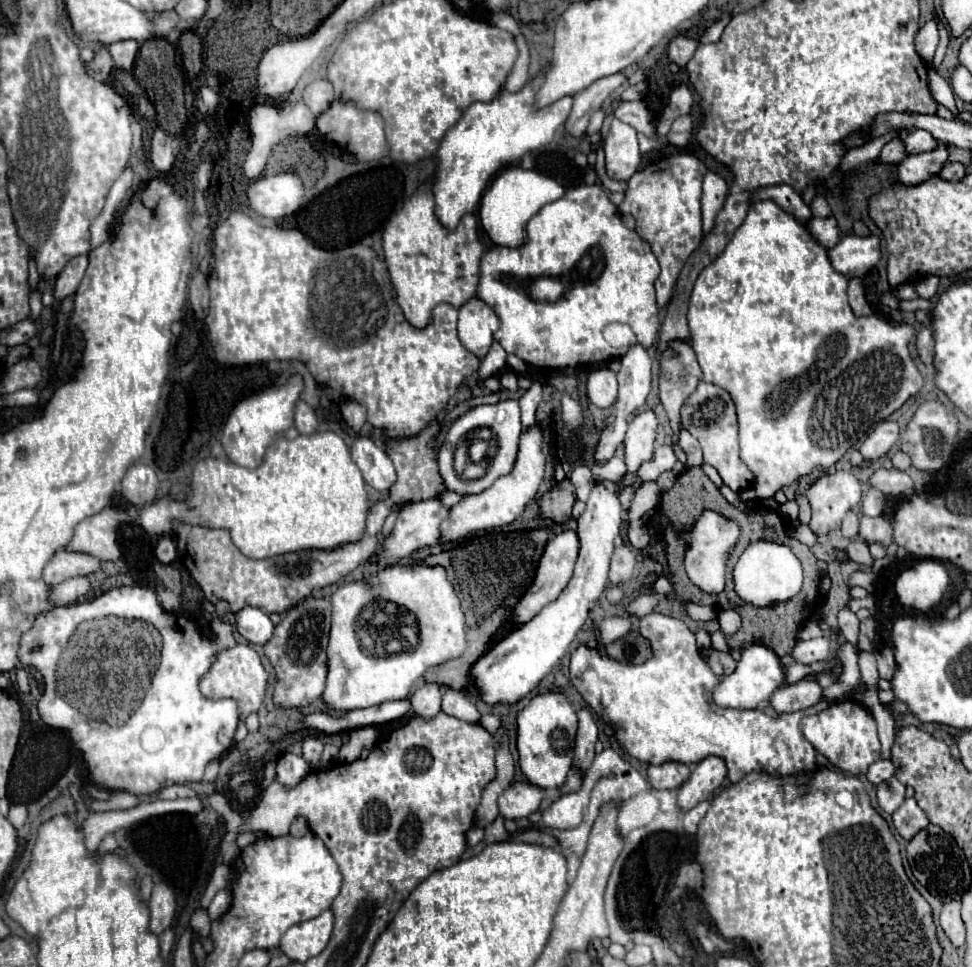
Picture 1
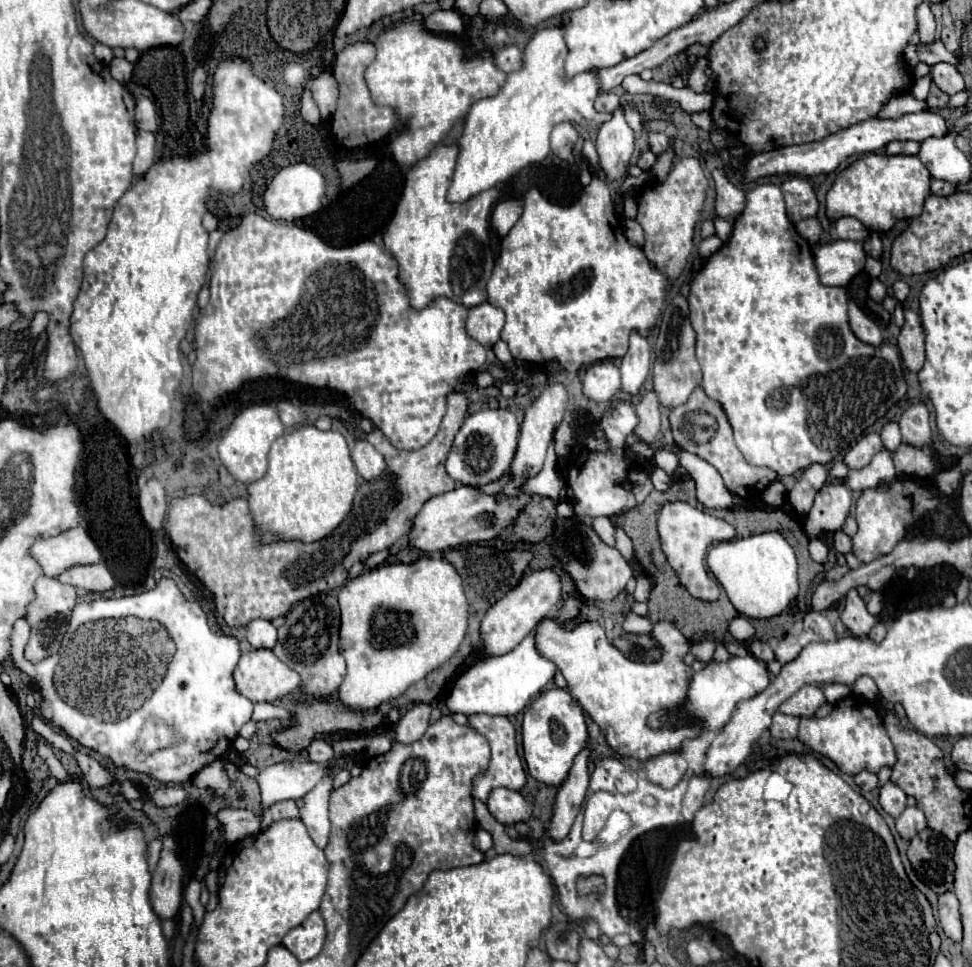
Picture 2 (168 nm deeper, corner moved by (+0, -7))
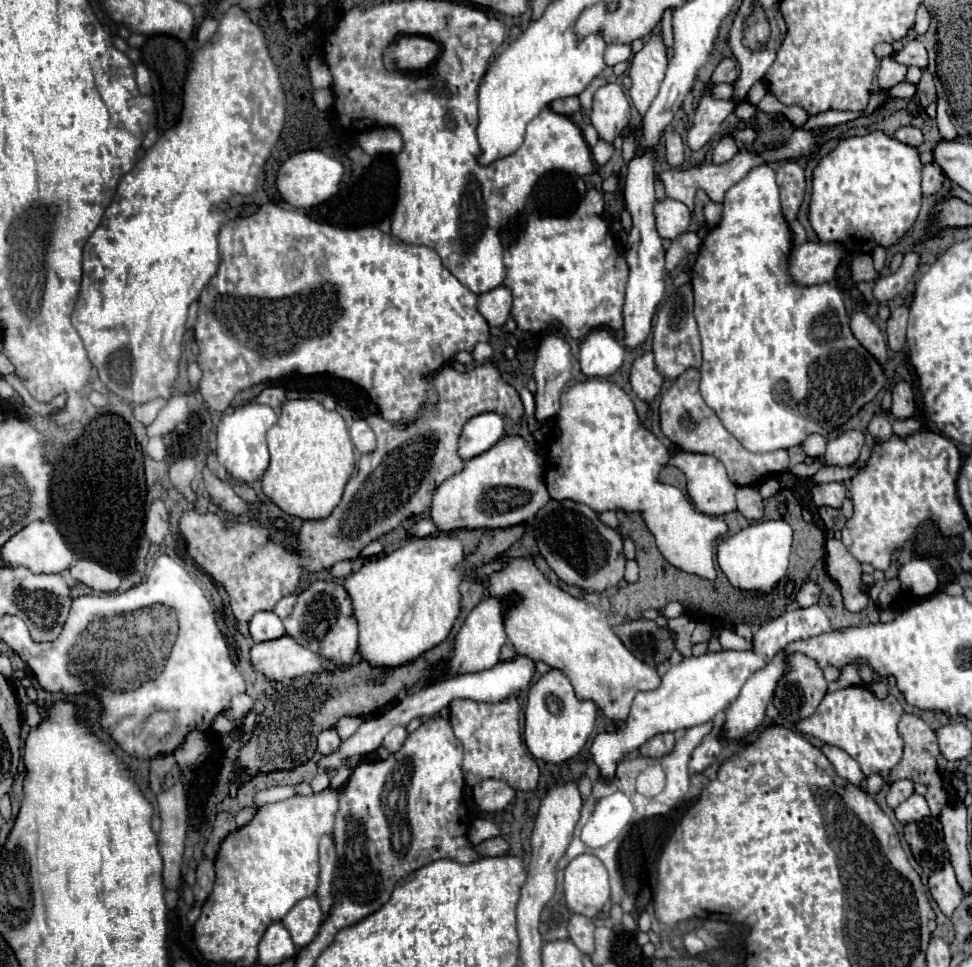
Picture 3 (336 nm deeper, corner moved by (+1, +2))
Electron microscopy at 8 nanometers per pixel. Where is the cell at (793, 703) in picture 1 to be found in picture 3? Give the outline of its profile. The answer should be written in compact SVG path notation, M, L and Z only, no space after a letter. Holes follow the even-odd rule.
M795 652L787 656L787 664L789 670L777 682L773 706L787 722L797 724L815 712L827 694L827 680L817 662L807 654Z

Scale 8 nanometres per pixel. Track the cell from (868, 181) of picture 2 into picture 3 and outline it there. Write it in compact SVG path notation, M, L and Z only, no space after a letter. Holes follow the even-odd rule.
M879 130L839 140L813 168L809 222L819 242L843 244L849 252L869 252L869 244L883 248L897 244L921 208L921 168L913 146Z

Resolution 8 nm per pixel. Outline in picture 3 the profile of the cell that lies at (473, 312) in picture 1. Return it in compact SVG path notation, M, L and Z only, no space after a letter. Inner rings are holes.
M497 286L479 296L479 312L491 326L503 326L511 314L511 290Z

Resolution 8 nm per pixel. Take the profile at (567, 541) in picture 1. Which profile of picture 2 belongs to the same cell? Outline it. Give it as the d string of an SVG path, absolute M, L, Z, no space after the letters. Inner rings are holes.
M540 569L528 573L512 593L506 593L488 613L484 615L484 621L480 625L480 637L482 637L482 647L486 655L492 653L508 653L508 649L514 649L536 625L544 619L550 617L556 611L558 601L562 599L562 581L560 575L552 569Z

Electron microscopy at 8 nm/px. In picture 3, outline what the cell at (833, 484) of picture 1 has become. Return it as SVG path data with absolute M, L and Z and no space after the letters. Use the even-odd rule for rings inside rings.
M829 482L829 484L815 484L813 490L813 502L817 506L831 506L831 508L841 508L843 500L847 498L847 490L839 482Z

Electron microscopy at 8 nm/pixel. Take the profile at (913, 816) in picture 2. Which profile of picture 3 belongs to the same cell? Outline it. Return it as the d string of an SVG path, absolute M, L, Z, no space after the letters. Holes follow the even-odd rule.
M913 794L911 798L907 798L903 804L899 804L895 808L895 816L901 824L907 824L907 822L915 822L915 820L923 820L925 816L929 816L929 806L927 806L927 800L919 794Z

